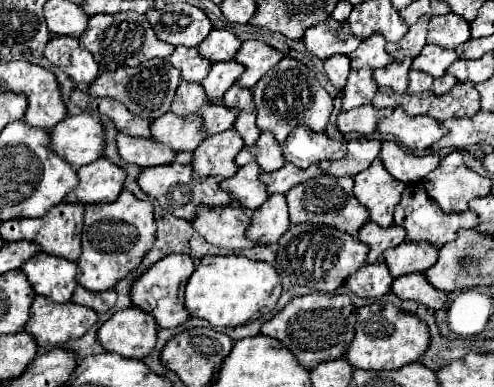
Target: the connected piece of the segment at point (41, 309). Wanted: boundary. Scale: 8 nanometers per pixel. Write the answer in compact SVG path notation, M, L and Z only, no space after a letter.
M35 296L31 306L31 316L25 324L35 342L43 348L81 338L91 324L97 322L97 312L73 302L57 304L51 298Z

